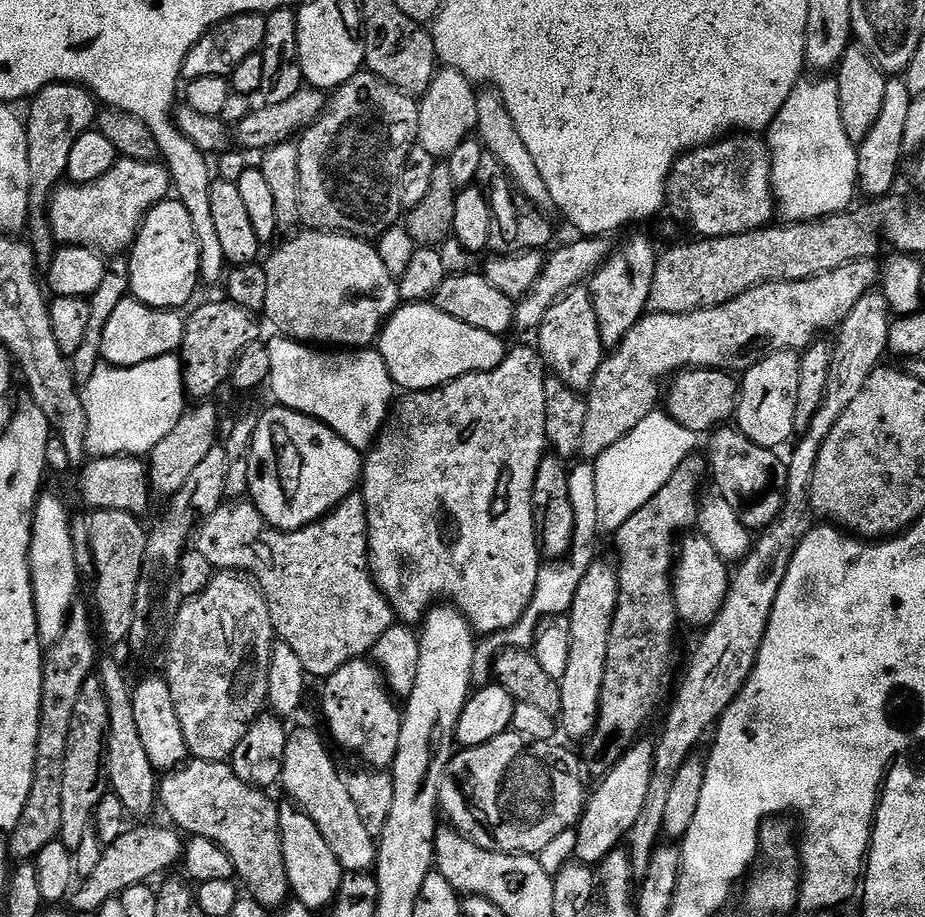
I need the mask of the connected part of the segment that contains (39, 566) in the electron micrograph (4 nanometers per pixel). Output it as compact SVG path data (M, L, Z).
M41 491L40 499L36 502L30 546L34 614L38 618L38 638L44 646L54 645L58 638L62 638L68 625L68 617L77 603L76 587L79 586L82 576L82 569L74 558L72 516L67 506L54 493L48 491Z

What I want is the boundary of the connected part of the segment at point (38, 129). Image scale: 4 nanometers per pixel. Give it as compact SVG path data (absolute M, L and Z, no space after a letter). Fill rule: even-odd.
M51 84L34 97L32 109L26 115L27 153L30 163L30 206L28 207L29 244L35 255L37 267L46 270L53 261L56 243L49 226L48 206L59 184L65 179L69 166L71 147L86 131L95 125L98 115L98 101L81 84Z

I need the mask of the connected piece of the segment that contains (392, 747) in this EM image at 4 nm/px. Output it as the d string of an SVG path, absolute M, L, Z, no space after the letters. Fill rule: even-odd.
M364 658L347 660L323 681L320 708L332 740L344 752L357 756L372 770L391 769L398 754L398 734L402 734L402 708L388 691L375 663Z

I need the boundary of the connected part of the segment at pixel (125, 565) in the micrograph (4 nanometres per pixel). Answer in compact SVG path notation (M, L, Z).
M93 511L88 525L88 542L92 546L92 568L96 572L96 612L100 615L100 628L112 644L123 645L130 634L130 622L134 620L134 598L138 590L138 578L142 574L142 562L146 554L148 532L141 521L129 512Z

